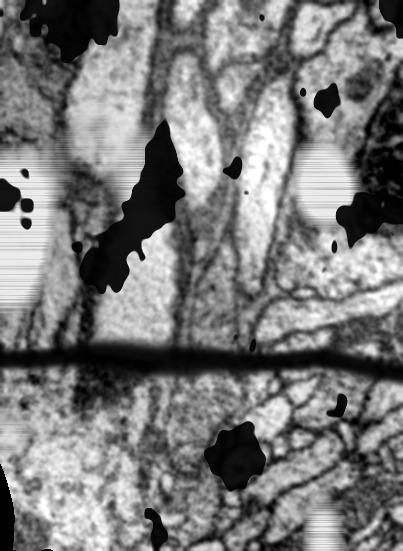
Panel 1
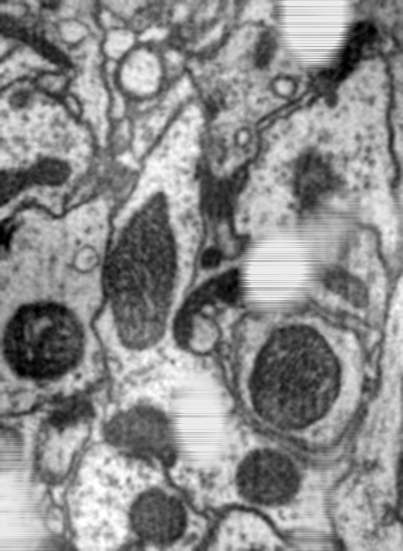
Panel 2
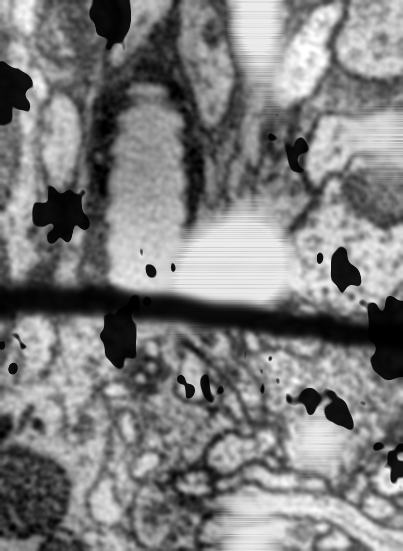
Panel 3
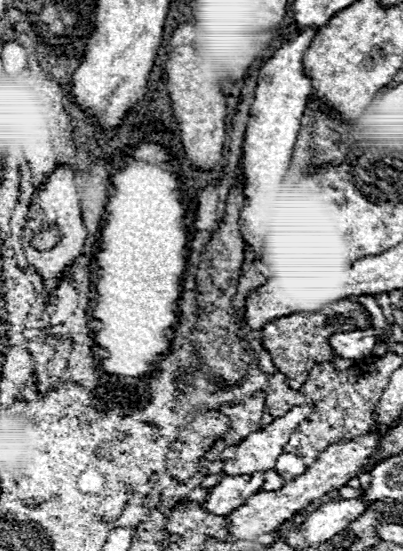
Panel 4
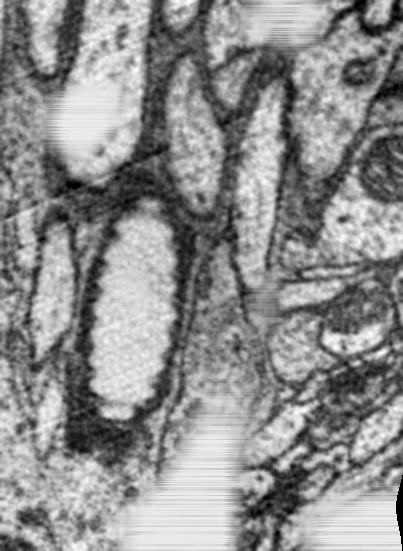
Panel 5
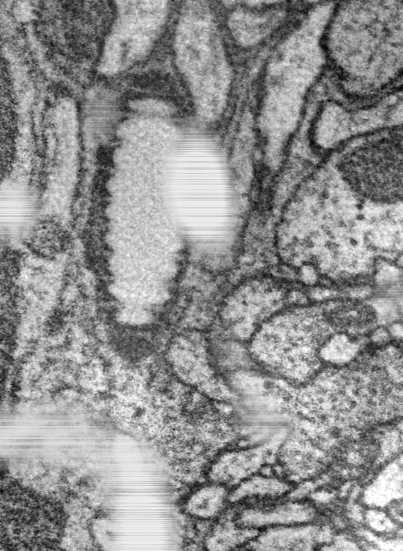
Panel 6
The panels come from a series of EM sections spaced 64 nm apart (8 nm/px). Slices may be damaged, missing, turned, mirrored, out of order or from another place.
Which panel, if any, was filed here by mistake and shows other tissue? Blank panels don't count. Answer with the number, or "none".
2

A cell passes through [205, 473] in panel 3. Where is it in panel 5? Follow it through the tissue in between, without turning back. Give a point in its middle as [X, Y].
[244, 492]

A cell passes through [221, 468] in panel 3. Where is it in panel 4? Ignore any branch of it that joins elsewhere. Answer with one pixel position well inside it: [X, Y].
[259, 452]

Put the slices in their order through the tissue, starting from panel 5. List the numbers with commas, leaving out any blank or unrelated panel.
5, 1, 4, 6, 3

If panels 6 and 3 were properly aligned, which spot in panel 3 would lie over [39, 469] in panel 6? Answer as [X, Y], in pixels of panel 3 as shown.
[41, 444]

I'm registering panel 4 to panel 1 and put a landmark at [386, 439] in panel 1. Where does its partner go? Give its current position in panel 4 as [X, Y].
[383, 464]

